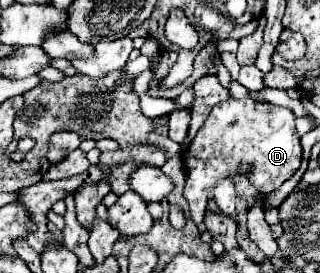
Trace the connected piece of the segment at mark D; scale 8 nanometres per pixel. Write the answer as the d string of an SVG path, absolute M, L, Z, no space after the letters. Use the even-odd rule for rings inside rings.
M226 99L218 103L192 143L182 151L182 165L186 175L184 197L188 201L191 218L194 223L204 221L208 201L220 201L224 215L234 213L236 205L236 185L232 175L244 175L252 181L258 191L272 193L274 189L262 187L280 187L290 179L302 161L302 147L294 127L294 113L288 107L278 107L272 103L258 103L252 99ZM242 165L250 165L250 171L242 173Z

